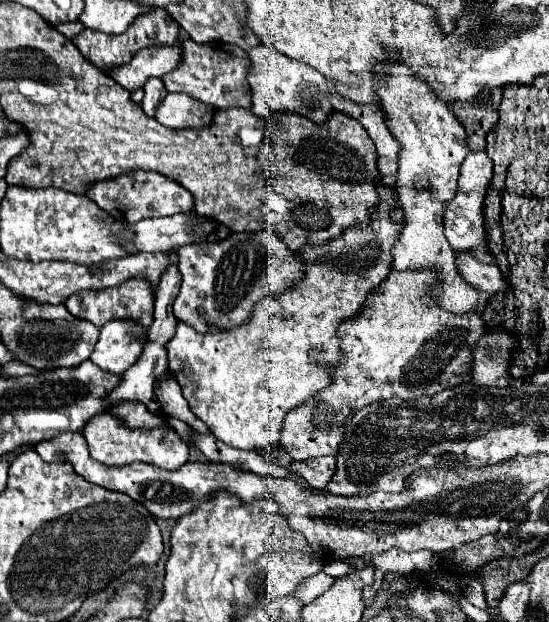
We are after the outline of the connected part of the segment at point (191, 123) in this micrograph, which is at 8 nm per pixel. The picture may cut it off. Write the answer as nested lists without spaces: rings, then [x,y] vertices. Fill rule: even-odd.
[[[168,93],[158,105],[154,119],[170,129],[204,127],[212,123],[212,109],[200,101],[186,97],[184,93]]]

